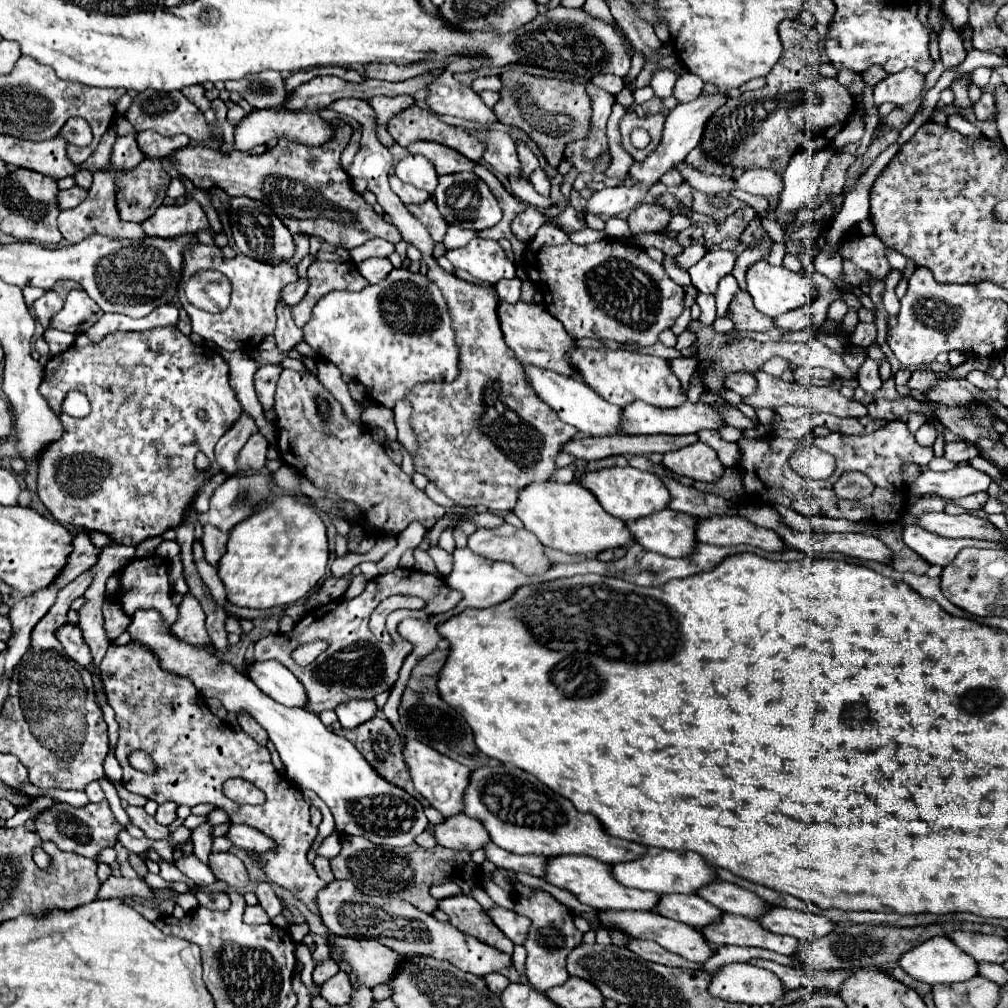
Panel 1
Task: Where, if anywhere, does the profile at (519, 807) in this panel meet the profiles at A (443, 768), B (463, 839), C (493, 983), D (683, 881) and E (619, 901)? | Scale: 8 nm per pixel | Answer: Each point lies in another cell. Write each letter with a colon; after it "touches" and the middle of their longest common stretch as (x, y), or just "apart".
A: touches (463, 790)
B: touches (480, 822)
C: apart
D: touches (630, 860)
E: touches (581, 854)

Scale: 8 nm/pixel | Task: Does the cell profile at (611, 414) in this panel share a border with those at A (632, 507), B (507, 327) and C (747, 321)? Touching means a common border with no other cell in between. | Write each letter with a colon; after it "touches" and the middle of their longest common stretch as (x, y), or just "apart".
A: apart
B: touches (548, 369)
C: apart

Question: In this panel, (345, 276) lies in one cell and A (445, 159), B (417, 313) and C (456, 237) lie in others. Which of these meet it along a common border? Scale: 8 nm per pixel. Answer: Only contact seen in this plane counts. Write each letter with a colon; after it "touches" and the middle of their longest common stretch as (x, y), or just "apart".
A: apart
B: touches (329, 292)
C: apart

